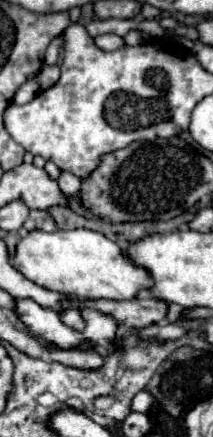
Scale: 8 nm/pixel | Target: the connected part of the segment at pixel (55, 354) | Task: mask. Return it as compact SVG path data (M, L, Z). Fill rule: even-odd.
M42 343L52 361L64 363L68 367L78 367L78 369L98 369L104 365L104 359L98 351L88 351L88 347L70 347L68 351L56 351L56 347L48 347L48 343Z

